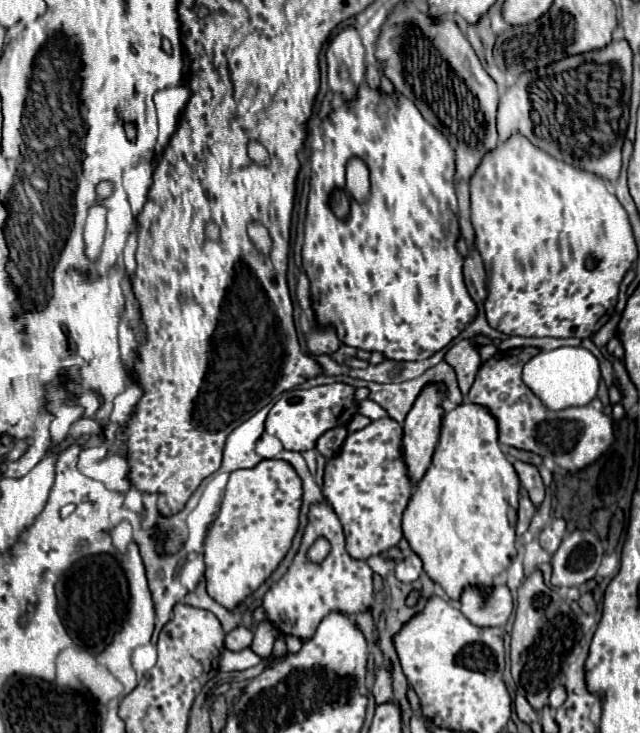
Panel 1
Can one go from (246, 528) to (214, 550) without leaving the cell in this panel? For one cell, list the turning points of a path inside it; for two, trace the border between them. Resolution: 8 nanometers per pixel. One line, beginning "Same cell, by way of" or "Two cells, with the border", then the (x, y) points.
Same cell, by way of (241, 548)

